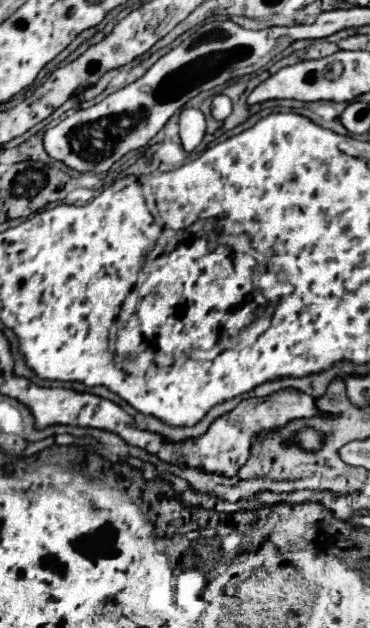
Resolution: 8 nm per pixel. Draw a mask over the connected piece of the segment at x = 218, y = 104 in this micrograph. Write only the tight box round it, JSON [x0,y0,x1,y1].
[212,94,232,120]

